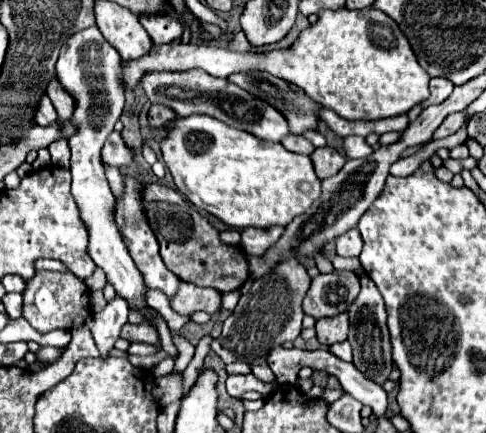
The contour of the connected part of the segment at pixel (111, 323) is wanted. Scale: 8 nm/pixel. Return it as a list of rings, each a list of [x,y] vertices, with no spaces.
[[[119,296],[109,302],[101,312],[91,312],[91,316],[87,318],[87,328],[91,330],[95,344],[99,348],[99,352],[107,358],[109,350],[113,348],[115,340],[119,338],[119,330],[123,328],[123,324],[127,322],[127,302],[123,302]]]

